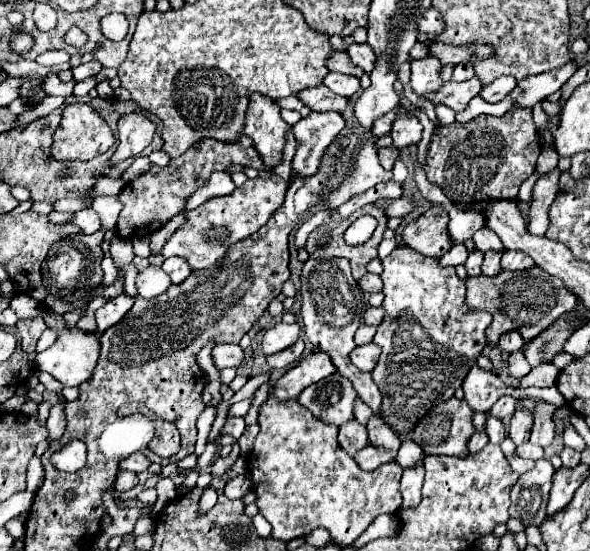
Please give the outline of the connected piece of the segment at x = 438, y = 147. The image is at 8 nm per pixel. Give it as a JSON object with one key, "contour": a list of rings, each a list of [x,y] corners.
{"contour":[[[403,63],[397,69],[398,80],[403,85],[404,95],[415,106],[421,106],[425,115],[435,123],[431,143],[427,149],[425,171],[427,179],[443,189],[453,203],[477,203],[485,199],[515,199],[521,183],[533,175],[535,161],[541,153],[539,131],[533,123],[531,109],[513,105],[503,117],[479,115],[467,123],[453,121],[441,125],[433,105],[418,96],[410,86],[410,64]]]}

